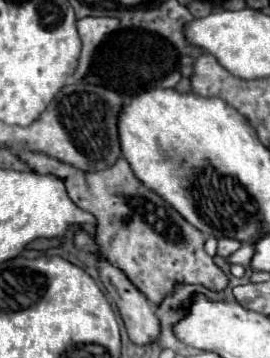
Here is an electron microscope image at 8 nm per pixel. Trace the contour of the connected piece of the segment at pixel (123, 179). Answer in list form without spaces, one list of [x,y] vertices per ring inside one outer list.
[[[22,151],[18,157],[32,171],[52,173],[66,183],[70,199],[80,209],[90,211],[98,221],[94,241],[100,253],[106,255],[106,259],[154,305],[160,305],[162,299],[170,297],[176,283],[204,285],[210,291],[222,291],[228,287],[228,275],[204,251],[204,233],[190,225],[162,197],[146,189],[134,177],[124,159],[118,159],[108,169],[86,173],[40,151]]]

